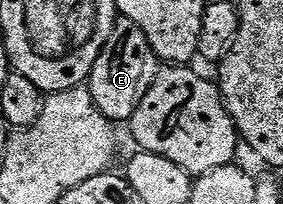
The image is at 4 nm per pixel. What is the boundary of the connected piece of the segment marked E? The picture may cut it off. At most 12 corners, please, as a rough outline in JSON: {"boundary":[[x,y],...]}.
{"boundary":[[117,19],[86,87],[106,119],[128,122],[158,61]]}

